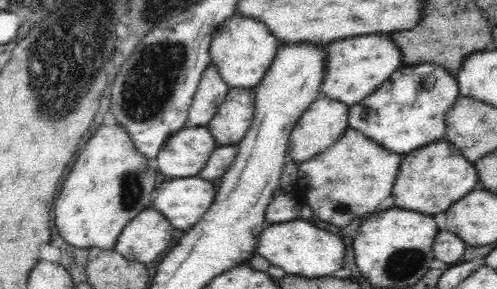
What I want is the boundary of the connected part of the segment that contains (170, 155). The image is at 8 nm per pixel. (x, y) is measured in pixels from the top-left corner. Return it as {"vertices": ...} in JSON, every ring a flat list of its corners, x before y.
{"vertices":[[207,126,184,127,162,144,156,156,158,169,170,178,197,176,217,147]]}

